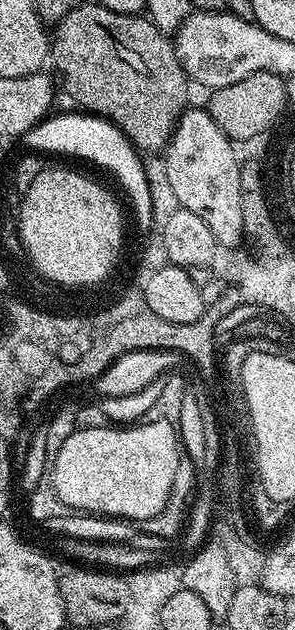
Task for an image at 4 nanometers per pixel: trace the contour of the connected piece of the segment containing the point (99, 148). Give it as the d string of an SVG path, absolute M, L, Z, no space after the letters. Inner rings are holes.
M90 113L79 115L57 115L46 117L36 123L23 137L30 152L50 153L58 151L61 155L78 155L105 171L110 171L117 178L119 186L125 190L127 198L133 202L133 215L137 223L147 229L153 227L153 211L151 188L147 183L147 173L144 172L142 156L130 142L127 136L107 118L100 118Z

